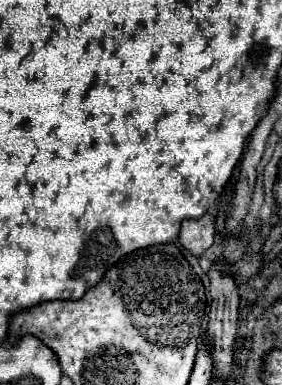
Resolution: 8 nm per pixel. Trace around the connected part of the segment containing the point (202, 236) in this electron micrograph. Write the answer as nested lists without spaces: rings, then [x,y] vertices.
[[[207,213],[201,219],[183,221],[181,233],[179,233],[179,243],[191,255],[199,257],[205,249],[209,249],[215,243],[215,217]]]

